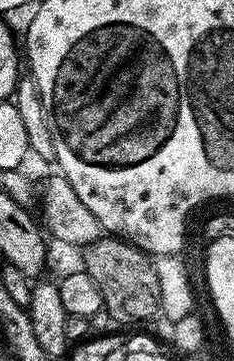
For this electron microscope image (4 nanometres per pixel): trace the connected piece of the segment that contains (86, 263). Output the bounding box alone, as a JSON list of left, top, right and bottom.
[82,236,161,322]

